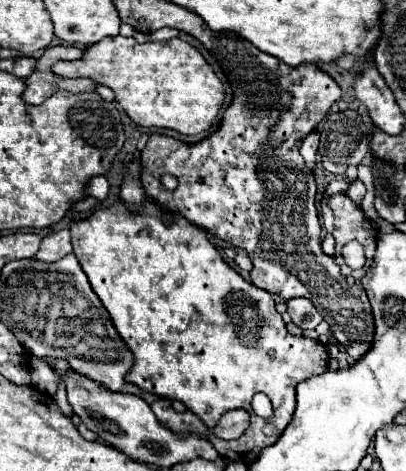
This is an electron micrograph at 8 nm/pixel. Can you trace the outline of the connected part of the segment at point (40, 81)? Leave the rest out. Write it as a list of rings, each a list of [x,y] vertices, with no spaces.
[[[57,45],[47,47],[45,53],[37,59],[37,67],[31,77],[25,79],[27,87],[23,91],[23,99],[31,105],[41,105],[47,97],[51,97],[55,91],[65,89],[71,93],[83,93],[83,91],[95,91],[97,83],[91,79],[65,79],[51,71],[53,63],[59,59],[75,61],[83,57],[83,49],[73,45]]]

